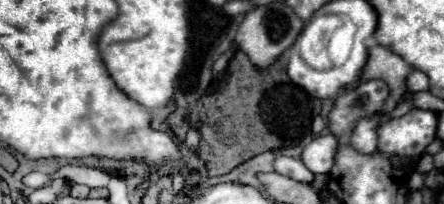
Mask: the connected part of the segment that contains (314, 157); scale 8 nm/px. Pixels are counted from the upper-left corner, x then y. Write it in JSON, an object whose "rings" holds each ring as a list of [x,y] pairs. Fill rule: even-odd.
{"rings":[[[331,133],[319,135],[303,149],[301,161],[315,175],[317,173],[329,173],[329,169],[333,167],[335,149],[337,149],[337,139]]]}

